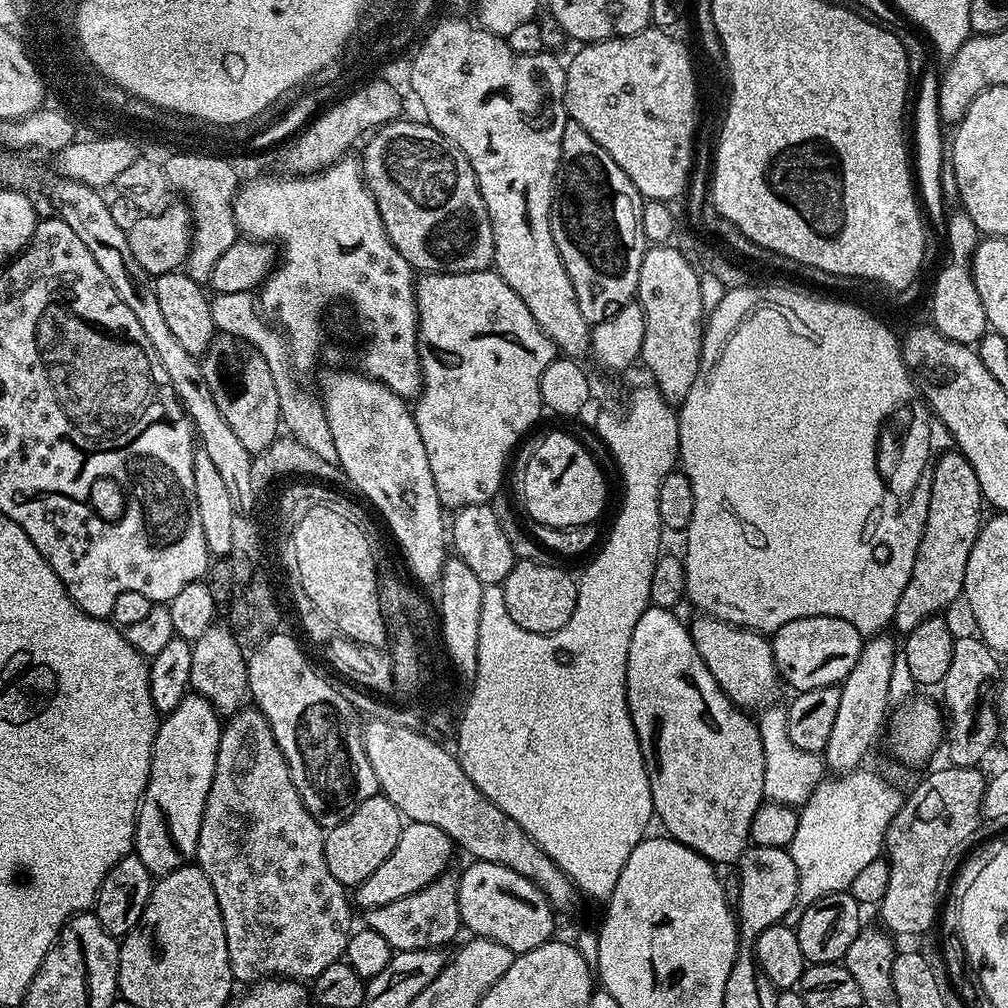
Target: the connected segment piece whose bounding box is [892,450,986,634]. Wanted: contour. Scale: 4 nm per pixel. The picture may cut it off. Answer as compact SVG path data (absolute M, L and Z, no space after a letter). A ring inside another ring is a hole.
M949 450L937 456L932 466L932 481L930 482L930 506L926 514L926 526L918 546L918 554L914 558L914 570L910 574L910 582L906 582L906 590L902 590L902 598L898 598L896 613L892 619L894 628L900 634L914 631L922 622L932 616L941 615L957 599L961 599L966 578L966 562L970 562L970 550L974 550L974 542L980 533L982 515L980 511L986 508L982 490L978 486L978 474L974 474L974 466L959 450Z

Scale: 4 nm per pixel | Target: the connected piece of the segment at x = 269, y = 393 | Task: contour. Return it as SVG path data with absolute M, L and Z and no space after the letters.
M217 333L208 351L201 357L200 369L203 377L206 378L206 384L210 386L211 393L214 394L218 410L222 411L226 422L230 425L230 430L234 430L234 434L238 434L239 441L242 446L246 446L248 452L255 454L266 450L266 446L273 444L281 431L277 389L266 361L260 353L253 350L248 352L242 362L240 378L233 392L224 388L220 362L222 357L231 352L232 346L235 344L236 340L230 335Z

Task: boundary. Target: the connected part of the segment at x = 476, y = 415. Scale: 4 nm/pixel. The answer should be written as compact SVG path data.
M495 270L482 272L430 272L416 280L416 345L420 355L420 395L414 400L414 415L418 434L422 434L422 446L426 446L426 458L430 458L430 474L434 474L434 486L438 490L441 505L448 510L459 510L467 504L487 504L496 492L501 491L504 480L504 467L508 464L508 455L516 448L516 443L536 424L542 413L540 403L540 383L542 374L550 362L557 359L558 352L552 339L534 322L534 314L526 310L526 302L510 290L510 286Z

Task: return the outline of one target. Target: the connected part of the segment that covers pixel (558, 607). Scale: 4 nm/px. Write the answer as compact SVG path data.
M517 559L501 588L511 620L528 633L548 635L561 629L573 616L579 585L574 576L572 578L564 569L549 561Z

